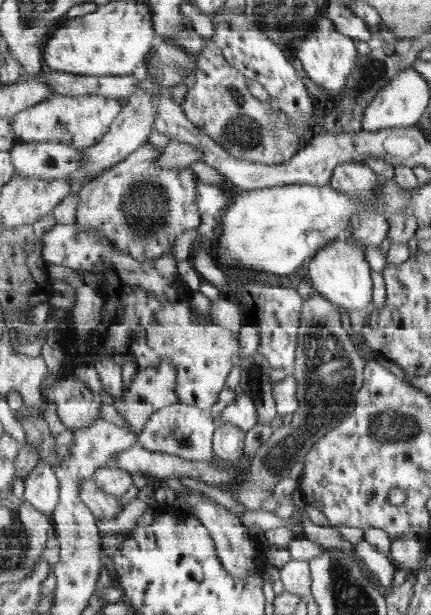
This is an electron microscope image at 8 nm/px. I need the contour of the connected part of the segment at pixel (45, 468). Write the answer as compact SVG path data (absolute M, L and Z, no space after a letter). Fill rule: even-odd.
M46 461L34 466L34 470L23 480L23 496L40 512L50 515L59 503L60 483L54 468Z

